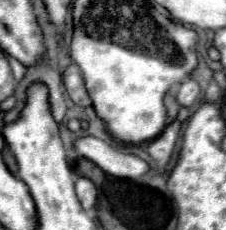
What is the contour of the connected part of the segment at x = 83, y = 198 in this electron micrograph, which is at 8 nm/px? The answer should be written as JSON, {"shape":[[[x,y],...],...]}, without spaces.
{"shape":[[[79,177],[75,183],[75,193],[77,193],[77,199],[81,201],[83,209],[93,209],[95,199],[97,199],[97,187],[89,179]]]}

